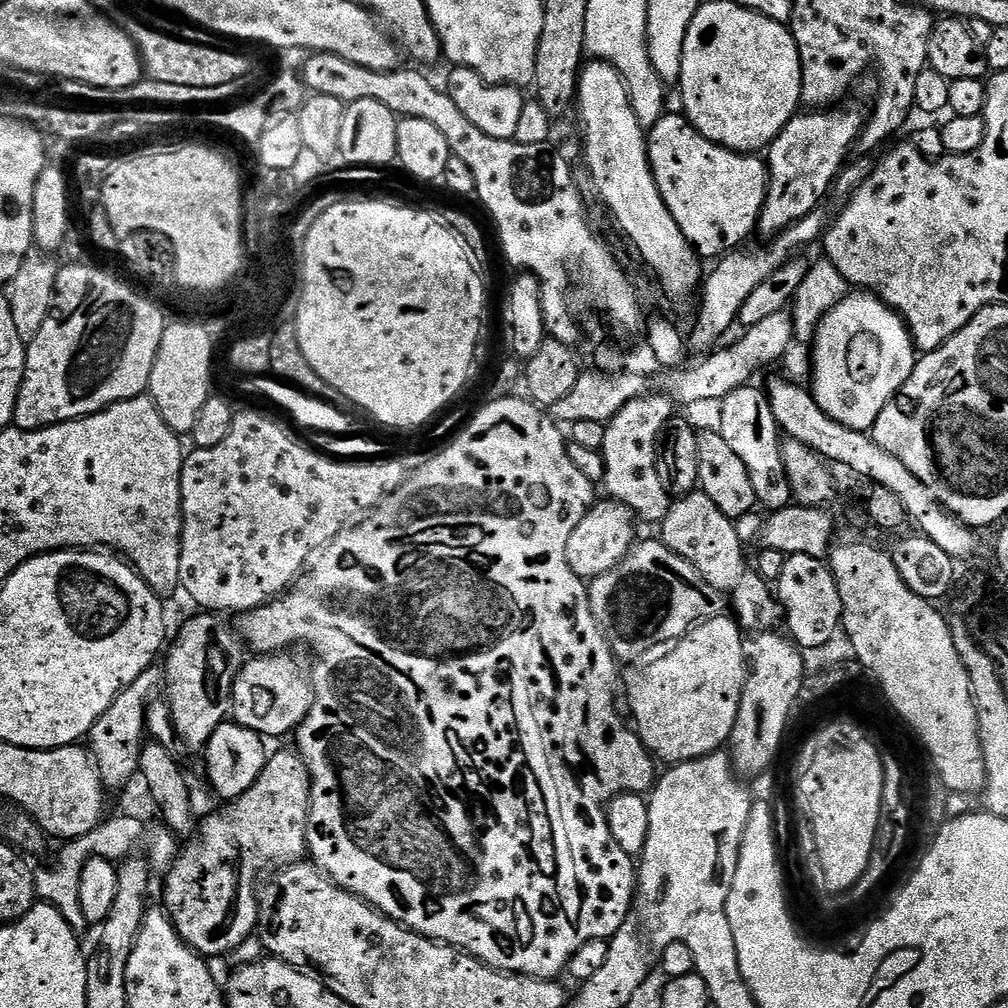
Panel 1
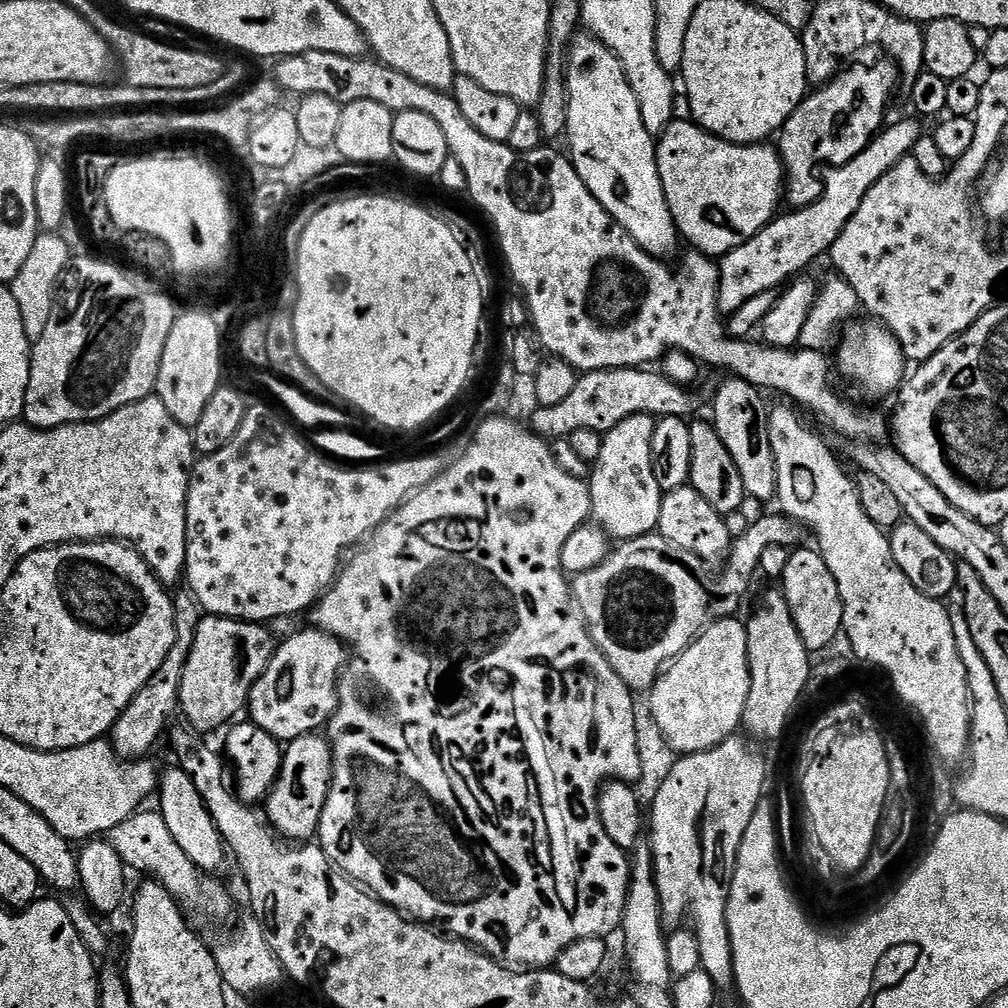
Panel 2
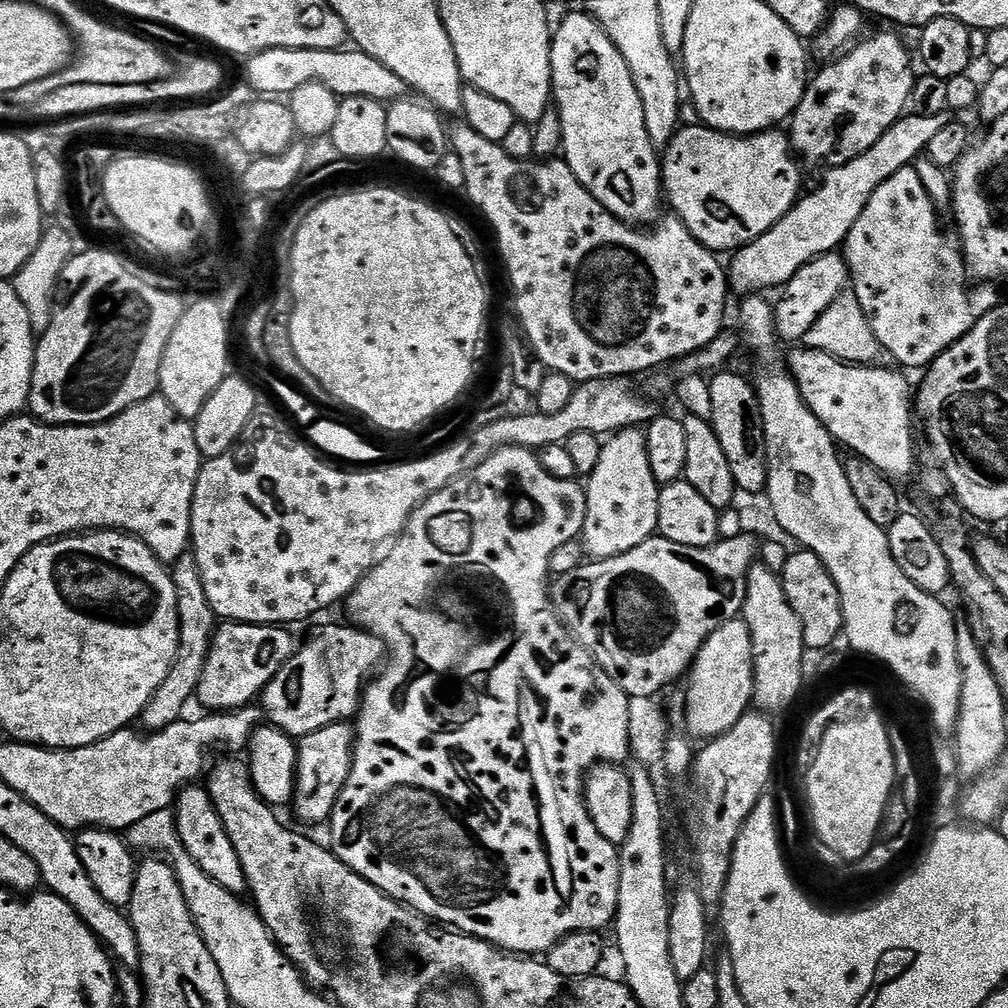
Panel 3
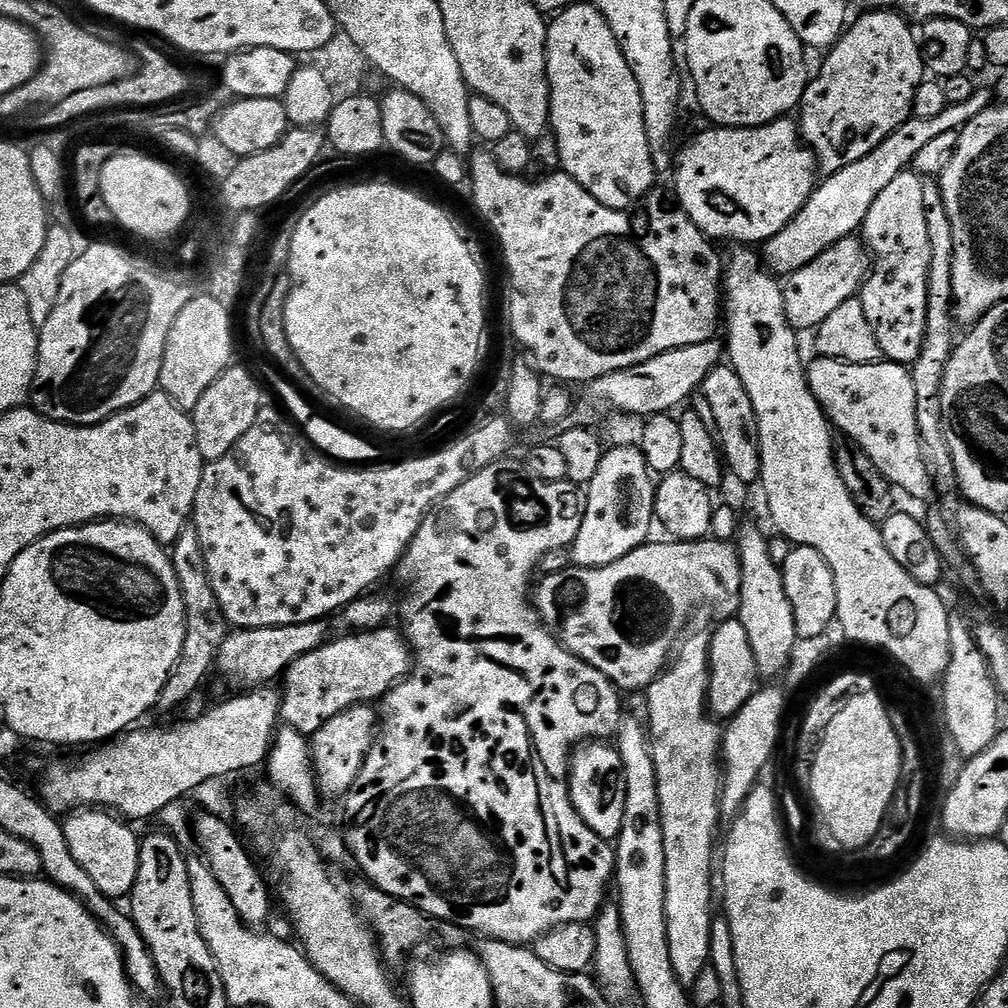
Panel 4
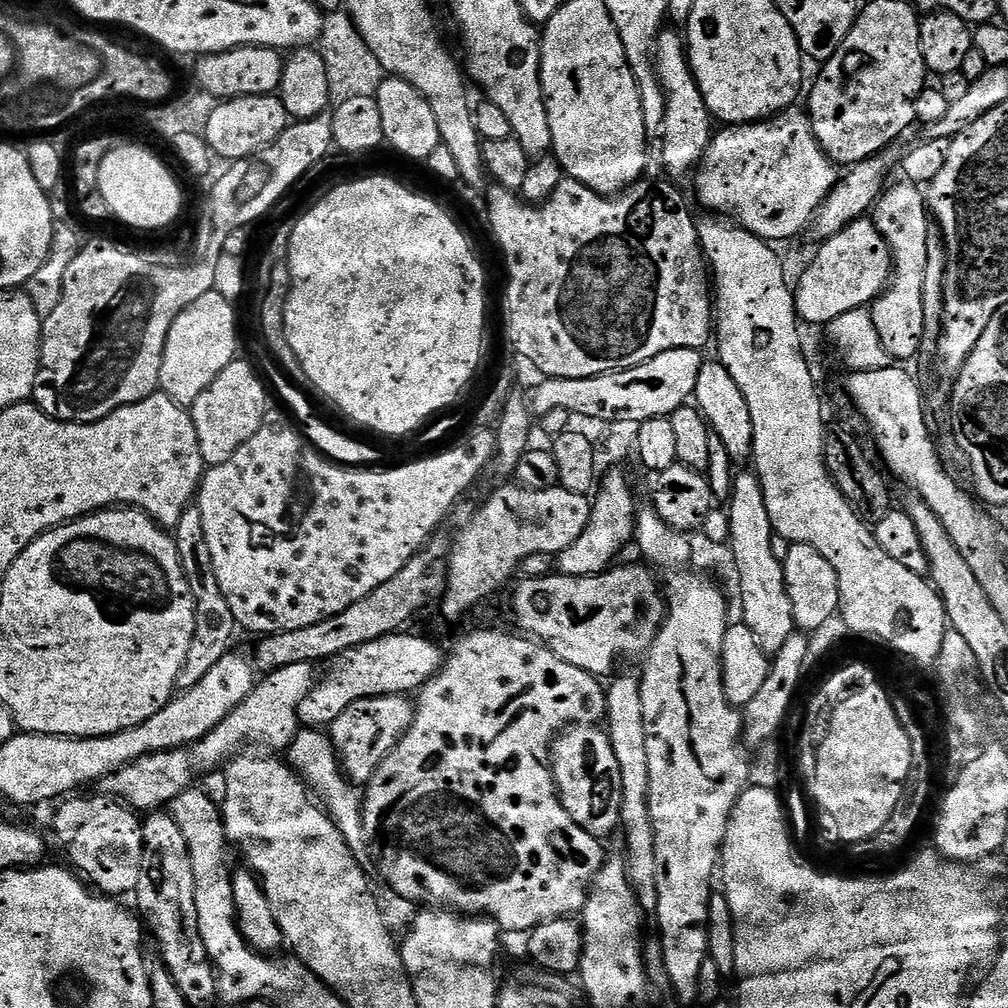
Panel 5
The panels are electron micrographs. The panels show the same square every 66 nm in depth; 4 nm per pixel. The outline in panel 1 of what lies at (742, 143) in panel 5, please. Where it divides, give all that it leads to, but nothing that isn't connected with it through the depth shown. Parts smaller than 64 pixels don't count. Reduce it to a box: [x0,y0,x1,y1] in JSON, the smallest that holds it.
[647,114,768,258]

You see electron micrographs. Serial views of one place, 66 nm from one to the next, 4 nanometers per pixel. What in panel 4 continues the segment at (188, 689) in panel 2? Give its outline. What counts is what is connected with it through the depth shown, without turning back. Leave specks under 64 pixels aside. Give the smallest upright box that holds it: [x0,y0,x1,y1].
[216,619,333,690]

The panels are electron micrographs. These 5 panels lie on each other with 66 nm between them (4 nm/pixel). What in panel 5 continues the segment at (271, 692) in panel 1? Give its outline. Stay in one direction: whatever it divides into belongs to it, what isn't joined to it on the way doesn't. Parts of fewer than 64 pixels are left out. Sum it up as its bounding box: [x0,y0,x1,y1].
[298,630,446,730]

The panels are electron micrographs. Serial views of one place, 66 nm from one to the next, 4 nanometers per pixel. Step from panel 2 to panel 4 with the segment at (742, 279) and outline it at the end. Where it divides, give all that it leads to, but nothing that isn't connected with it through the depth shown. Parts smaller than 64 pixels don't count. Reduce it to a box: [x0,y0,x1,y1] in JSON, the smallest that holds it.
[762,86,994,274]

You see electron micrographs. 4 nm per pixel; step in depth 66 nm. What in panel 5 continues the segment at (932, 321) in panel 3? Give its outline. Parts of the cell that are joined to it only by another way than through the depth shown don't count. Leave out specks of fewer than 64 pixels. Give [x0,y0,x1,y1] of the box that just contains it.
[870,183,930,362]

